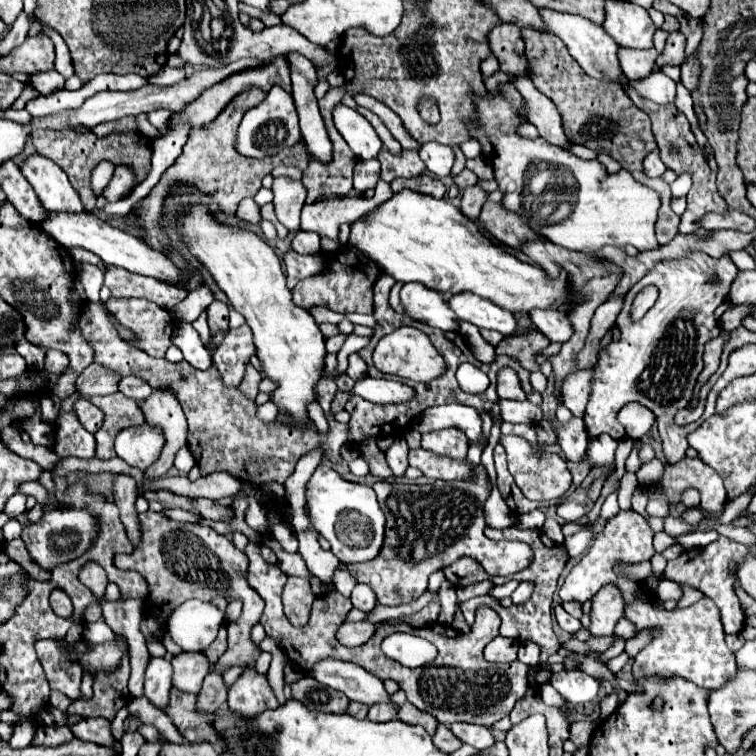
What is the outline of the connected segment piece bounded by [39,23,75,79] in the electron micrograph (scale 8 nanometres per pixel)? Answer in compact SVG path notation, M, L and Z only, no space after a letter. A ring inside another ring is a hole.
M39 23L41 25L41 33L45 33L45 35L49 35L49 39L53 41L55 46L55 69L65 78L69 78L75 74L74 66L71 60L69 49L61 37L61 35L57 35L57 31L53 31L53 27L45 27L43 23Z

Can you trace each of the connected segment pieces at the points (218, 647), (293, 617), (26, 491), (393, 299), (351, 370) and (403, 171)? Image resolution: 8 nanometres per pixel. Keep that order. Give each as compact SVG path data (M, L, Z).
M223 623L221 629L219 629L217 639L209 645L209 649L205 651L205 655L207 655L209 661L215 665L215 661L219 659L219 655L221 655L225 649L227 649L227 629L225 629L225 623Z
M301 577L287 579L287 585L283 589L283 607L285 607L285 615L289 617L289 621L293 625L299 627L299 625L307 623L313 599L315 599L315 595L311 591L309 581L305 581Z
M33 481L33 483L23 483L23 485L17 489L17 493L21 493L21 495L33 495L39 503L47 503L47 501L49 501L45 489L43 489L41 483L37 483L37 481Z
M397 281L397 283L394 284L389 295L389 305L391 305L391 307L398 313L405 314L399 299L399 292L401 287L403 287L403 281Z
M353 353L353 355L349 357L347 375L349 375L349 377L355 381L355 383L367 377L367 365L365 365L365 361L363 361L363 359L361 359L357 353Z
M383 147L383 151L379 153L379 161L380 177L387 183L393 181L395 177L417 177L427 169L419 155L407 155L405 151L403 157L395 157L387 151L387 147Z

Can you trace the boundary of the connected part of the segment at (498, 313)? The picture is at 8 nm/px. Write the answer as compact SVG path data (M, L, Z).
M461 293L461 295L445 295L449 309L461 319L469 321L483 329L495 329L503 335L513 335L517 329L515 317L497 307L495 303L489 303L489 299L481 299L473 293Z

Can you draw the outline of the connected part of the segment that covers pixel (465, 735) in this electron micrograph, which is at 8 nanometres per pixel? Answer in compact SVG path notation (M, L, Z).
M453 723L451 731L455 737L459 737L463 743L473 745L475 749L487 749L495 743L491 729L481 727L481 725L471 725L471 723Z

